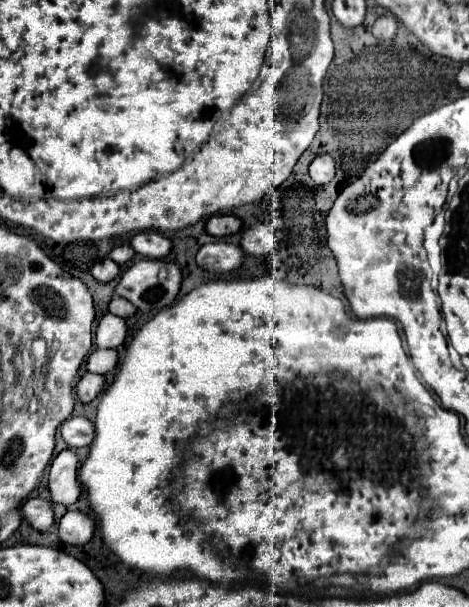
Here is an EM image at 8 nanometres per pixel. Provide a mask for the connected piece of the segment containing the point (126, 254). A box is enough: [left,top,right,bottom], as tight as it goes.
[109,244,135,266]

